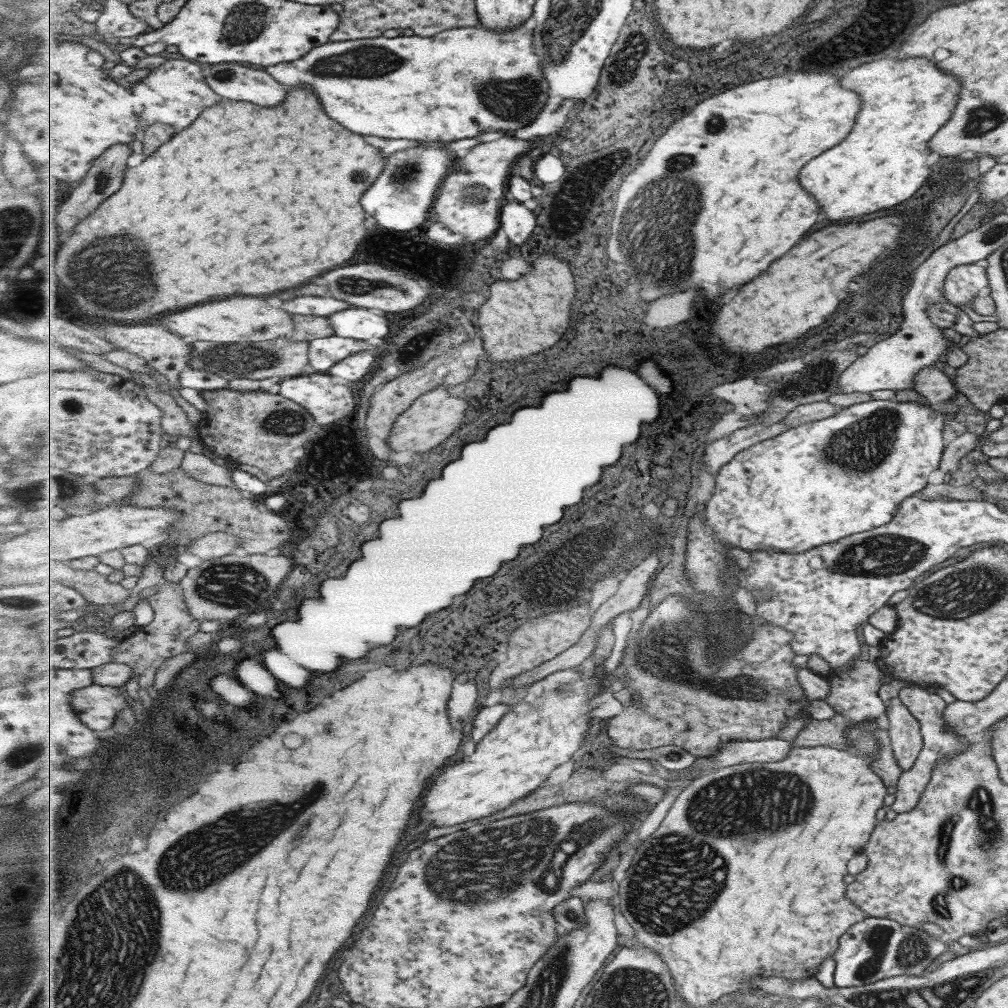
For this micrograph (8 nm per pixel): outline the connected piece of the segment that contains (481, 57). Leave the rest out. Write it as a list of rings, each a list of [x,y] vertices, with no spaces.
[[[532,21],[506,31],[494,31],[479,25],[449,29],[430,37],[399,34],[394,38],[380,36],[331,41],[297,61],[282,62],[264,69],[287,88],[311,85],[327,108],[327,114],[357,134],[383,136],[388,140],[450,143],[477,138],[485,132],[503,130],[507,133],[525,128],[550,108],[550,82],[544,80],[546,74],[542,58],[535,50],[534,42]]]

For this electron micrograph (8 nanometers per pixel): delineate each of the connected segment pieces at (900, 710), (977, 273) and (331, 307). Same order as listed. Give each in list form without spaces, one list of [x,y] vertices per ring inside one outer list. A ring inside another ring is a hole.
[[[897,698],[889,700],[887,724],[891,754],[895,757],[898,767],[904,771],[913,766],[914,760],[919,755],[922,738],[918,722],[909,714],[906,706]]]
[[[980,263],[957,265],[945,275],[942,294],[953,308],[970,304],[973,298],[988,292],[988,280],[984,266]]]
[[[301,294],[292,300],[280,301],[277,303],[283,310],[290,312],[293,315],[303,314],[307,316],[331,316],[334,312],[345,310],[346,308],[353,307],[352,304],[344,300],[337,300],[333,296],[308,296]]]

